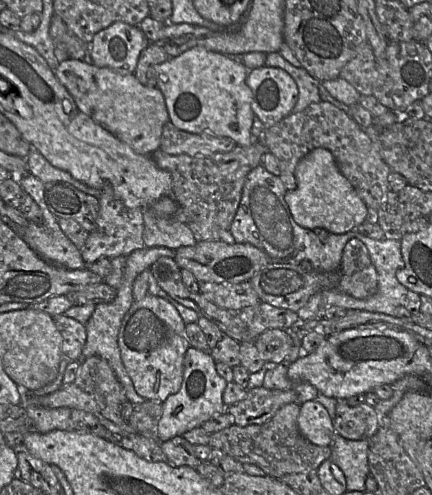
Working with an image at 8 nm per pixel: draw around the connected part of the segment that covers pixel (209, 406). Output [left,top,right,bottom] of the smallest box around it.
[155,346,227,442]

